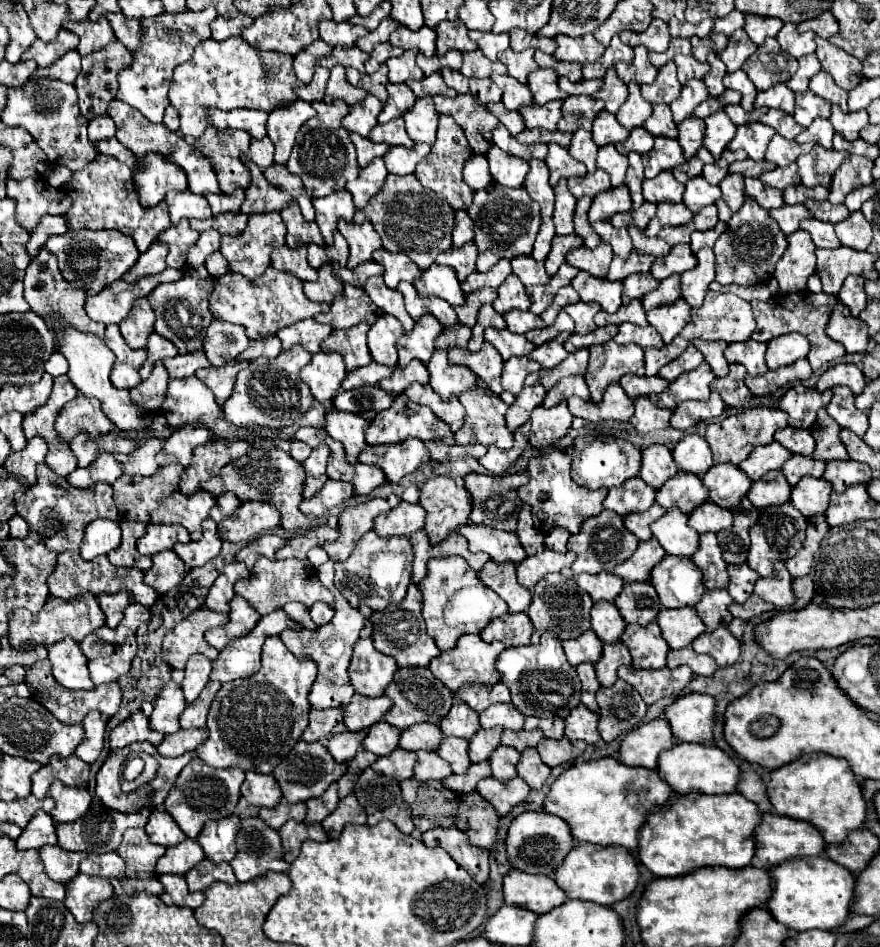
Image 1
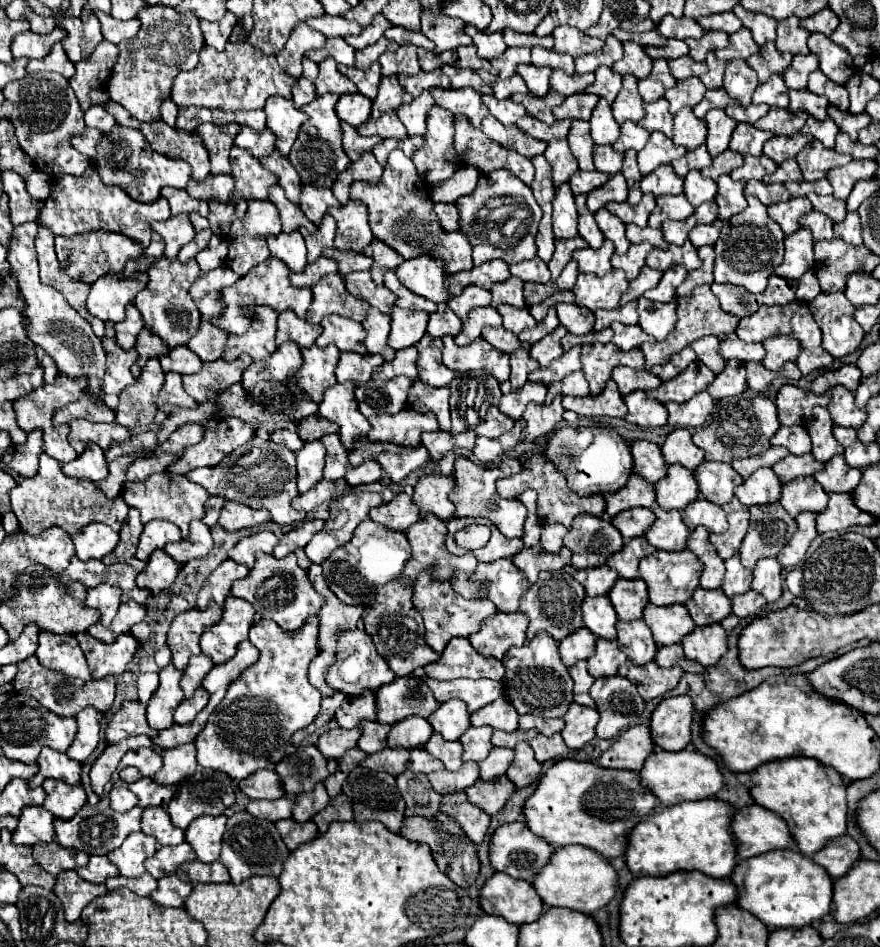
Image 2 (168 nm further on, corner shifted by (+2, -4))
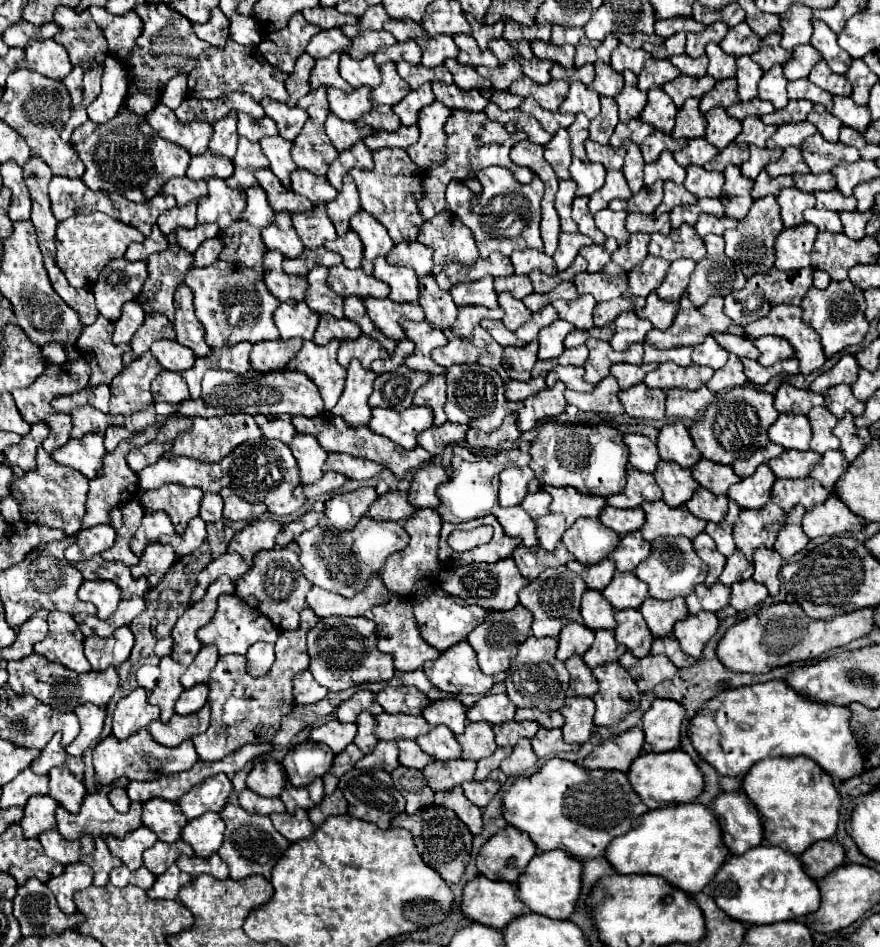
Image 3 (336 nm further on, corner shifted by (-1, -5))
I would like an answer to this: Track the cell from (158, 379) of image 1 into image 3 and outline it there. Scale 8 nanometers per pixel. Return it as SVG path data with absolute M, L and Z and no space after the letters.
M144 353L144 357L138 357L132 365L124 367L124 373L110 385L110 413L130 417L132 413L148 409L148 405L154 403L150 383L160 371L160 363L152 353Z

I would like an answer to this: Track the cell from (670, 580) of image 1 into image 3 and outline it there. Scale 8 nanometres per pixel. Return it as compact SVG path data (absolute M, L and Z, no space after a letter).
M664 537L664 541L654 541L652 555L634 571L638 579L648 583L650 597L662 601L674 597L688 597L694 591L694 587L706 579L706 573L708 565L698 557L698 553L692 547L692 541L688 541L686 537Z

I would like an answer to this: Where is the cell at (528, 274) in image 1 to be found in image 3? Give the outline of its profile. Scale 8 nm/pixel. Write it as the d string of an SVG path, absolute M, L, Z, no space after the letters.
M516 251L510 259L518 275L530 275L536 269L546 275L556 275L556 265L552 257L542 251Z

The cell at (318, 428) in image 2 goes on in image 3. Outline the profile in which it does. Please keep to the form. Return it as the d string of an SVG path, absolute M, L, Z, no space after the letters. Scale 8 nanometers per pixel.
M328 411L316 415L316 417L294 417L294 419L292 419L292 425L296 427L298 433L310 433L310 435L314 435L314 437L320 441L320 445L322 445L328 453L330 453L330 451L332 451L332 453L346 453L346 455L350 455L350 457L360 457L360 459L376 461L376 463L388 467L398 479L404 479L414 467L424 465L424 463L430 461L430 453L428 453L426 449L422 449L422 447L418 447L418 449L414 449L414 451L410 451L410 453L406 453L406 451L398 449L388 437L376 435L376 433L372 433L368 427L352 429L352 427L348 427L340 417L336 417L336 415L328 413Z

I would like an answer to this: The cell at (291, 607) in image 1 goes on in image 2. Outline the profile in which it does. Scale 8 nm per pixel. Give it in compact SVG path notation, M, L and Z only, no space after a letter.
M310 616L303 624L303 628L299 628L297 632L281 632L281 628L277 628L277 624L273 624L271 620L259 620L257 624L251 626L249 636L251 642L259 648L261 656L253 666L241 672L241 676L237 676L233 684L229 684L225 698L209 716L207 726L197 734L195 740L197 762L203 768L221 770L235 780L243 780L249 774L267 768L269 764L277 764L285 756L285 750L289 746L289 736L309 726L319 714L321 694L307 680L309 662L318 654L318 632L319 622L316 616Z

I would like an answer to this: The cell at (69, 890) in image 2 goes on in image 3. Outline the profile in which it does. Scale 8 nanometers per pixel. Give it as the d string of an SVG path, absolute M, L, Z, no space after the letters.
M72 863L72 865L64 867L64 871L58 877L54 877L52 881L48 881L46 885L56 895L56 901L60 905L60 909L66 915L72 915L72 913L76 913L74 893L88 889L92 885L92 879L94 879L94 873L88 865Z

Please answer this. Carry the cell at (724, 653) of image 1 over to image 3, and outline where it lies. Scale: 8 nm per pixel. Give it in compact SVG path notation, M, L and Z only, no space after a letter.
M714 613L688 615L686 621L674 625L674 635L682 645L682 651L694 659L702 657L708 639L718 631L718 619Z

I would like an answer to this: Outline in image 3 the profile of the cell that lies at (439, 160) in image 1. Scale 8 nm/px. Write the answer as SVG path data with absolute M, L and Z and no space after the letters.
M440 101L420 109L420 139L408 149L408 155L420 169L430 169L432 165L442 165L446 161L446 133L444 125L450 119L450 109Z

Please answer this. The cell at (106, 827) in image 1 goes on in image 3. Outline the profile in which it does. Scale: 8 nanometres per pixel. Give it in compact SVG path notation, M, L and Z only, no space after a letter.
M125 779L122 782L117 784L110 784L105 786L100 786L100 789L94 793L94 795L88 795L86 799L84 799L84 805L82 805L82 809L80 809L80 813L76 813L76 815L72 815L72 813L68 813L66 809L62 809L62 807L58 807L56 809L56 823L58 823L58 833L64 837L64 839L68 839L68 841L76 841L76 839L80 839L80 837L84 837L84 835L90 835L90 837L108 837L108 835L112 835L112 837L118 837L118 839L122 839L122 837L126 837L130 831L134 831L134 829L138 829L138 827L142 827L142 805L140 803L132 803L130 805L130 811L128 813L118 813L118 811L114 811L114 807L110 805L110 801L108 801L108 793L112 790L112 787L122 787L126 789L128 785L129 779Z

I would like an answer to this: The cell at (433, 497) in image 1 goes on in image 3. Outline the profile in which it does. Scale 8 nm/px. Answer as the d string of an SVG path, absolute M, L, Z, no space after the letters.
M438 465L420 467L414 475L408 501L416 509L438 509L440 497L436 495L436 489L446 481L448 481L448 475L444 467L438 467Z

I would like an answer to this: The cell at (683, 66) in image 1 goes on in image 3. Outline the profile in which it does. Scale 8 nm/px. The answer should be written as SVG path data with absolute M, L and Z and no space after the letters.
M682 53L682 55L676 55L676 57L670 57L670 61L680 69L680 73L684 73L688 77L704 77L706 75L706 65L708 65L706 55L692 59L686 53Z

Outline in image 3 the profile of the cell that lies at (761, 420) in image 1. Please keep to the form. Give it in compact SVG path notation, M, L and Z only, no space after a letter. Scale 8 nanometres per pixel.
M736 387L714 395L704 419L696 421L690 427L690 435L702 457L714 463L732 465L734 461L748 459L752 453L756 453L756 449L762 449L770 443L768 429L778 419L778 415L780 413L774 407L774 395L758 391L754 387Z

